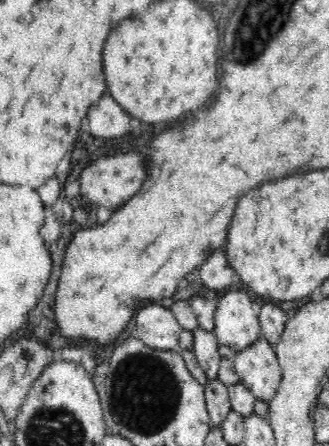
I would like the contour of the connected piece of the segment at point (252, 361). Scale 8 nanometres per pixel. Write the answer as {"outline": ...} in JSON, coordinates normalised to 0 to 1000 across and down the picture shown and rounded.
{"outline":[[[793,758],[708,800],[726,859],[769,881],[775,895],[818,904],[857,852],[857,832],[824,767]]]}

